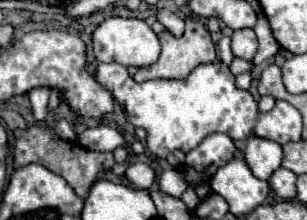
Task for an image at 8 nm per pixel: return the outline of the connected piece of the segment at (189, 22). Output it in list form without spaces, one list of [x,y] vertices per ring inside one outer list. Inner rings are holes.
[[[193,17],[185,19],[185,31],[181,37],[175,37],[171,31],[163,31],[159,33],[159,41],[161,41],[161,55],[157,59],[157,63],[149,65],[149,67],[139,67],[135,73],[135,81],[147,81],[147,79],[185,79],[197,65],[201,63],[213,63],[217,59],[217,51],[211,39],[211,33],[207,31],[207,27]]]

